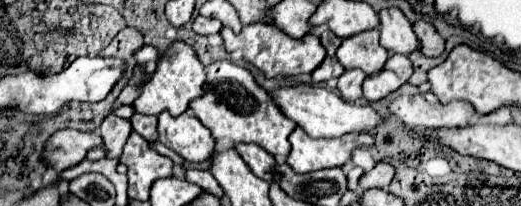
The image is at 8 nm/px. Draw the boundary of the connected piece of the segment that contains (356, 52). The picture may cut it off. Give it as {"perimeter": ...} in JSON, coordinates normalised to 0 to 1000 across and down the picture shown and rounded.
{"perimeter":[[[727,141],[666,180],[647,238],[647,286],[662,335],[693,335],[701,364],[731,345],[743,277],[747,257],[727,218]]]}

